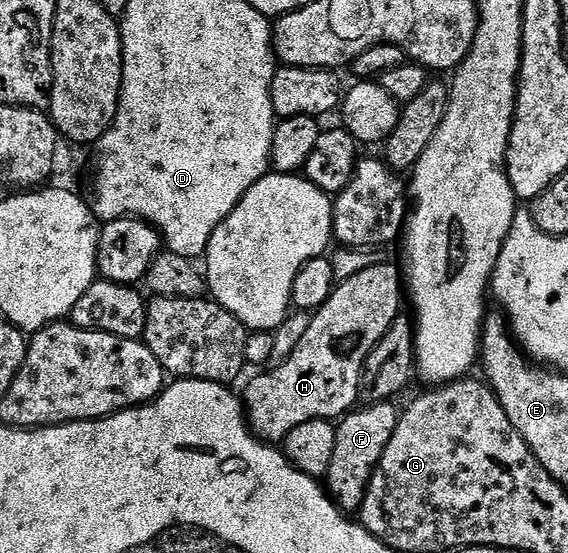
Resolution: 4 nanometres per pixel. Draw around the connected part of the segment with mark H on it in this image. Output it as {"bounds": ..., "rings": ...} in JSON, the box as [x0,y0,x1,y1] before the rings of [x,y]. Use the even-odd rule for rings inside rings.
{"bounds":[243,260,403,444],"rings":[[[385,260],[338,281],[333,295],[313,314],[311,328],[288,360],[269,368],[273,370],[254,373],[257,375],[246,384],[243,405],[253,433],[270,444],[281,444],[291,428],[299,428],[307,420],[337,420],[354,409],[367,356],[402,313],[401,298],[403,302],[402,271]]]}

